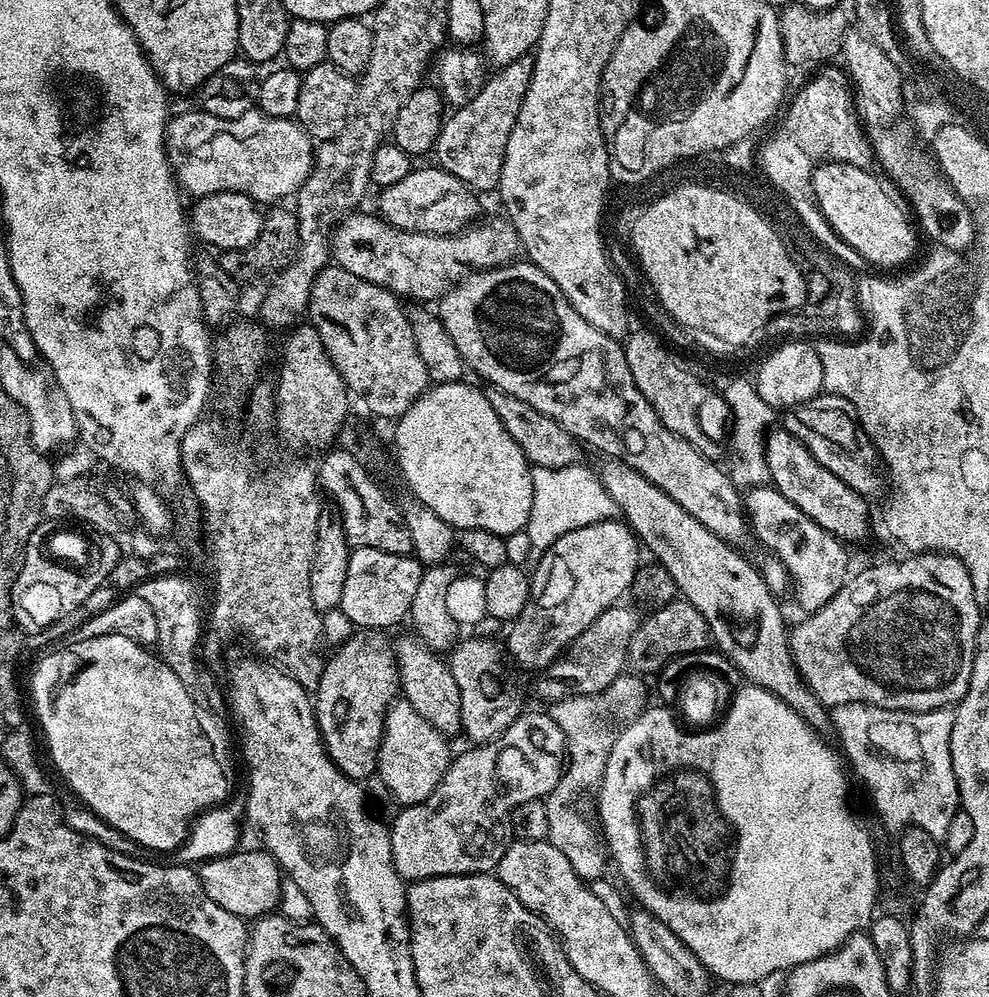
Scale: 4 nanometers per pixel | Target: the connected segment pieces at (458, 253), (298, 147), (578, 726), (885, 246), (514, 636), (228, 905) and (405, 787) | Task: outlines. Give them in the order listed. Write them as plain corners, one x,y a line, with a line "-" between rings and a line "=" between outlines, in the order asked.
357,210
345,216
332,229
331,259
335,267
350,270
350,274
382,286
398,298
412,300
408,302
439,301
449,288
459,284
465,276
511,264
519,257
516,255
522,252
518,234
507,218
481,219
454,236
431,236
396,228
379,215
371,216
364,211
=
203,110
196,112
180,112
169,119
164,129
164,148
168,151
168,164
171,166
176,178
176,183
185,193
193,192
193,197
199,198
209,196
215,192
244,192
251,200
255,200
264,206
272,206
277,202
284,202
289,198
295,197
300,191
300,187
306,182
306,178
312,172
312,162
314,159
314,144
307,132
296,123
295,119
274,118
267,116
266,113
259,110
249,110
242,114
236,120
227,120
226,118
212,116
=
568,696
564,700
553,701
548,709
551,720
562,730
566,755
564,771
555,784
554,790
548,792
544,800
550,821
548,840
569,859
574,872
585,882
599,880
605,875
605,853
602,850
600,853
598,848
600,838
597,829
594,826
594,829
592,828
575,804
582,792
599,785
614,742
609,726
604,724
598,716
604,708
596,702
595,697
=
822,164
814,170
812,185
816,191
816,203
828,225
858,255
865,256
872,264
896,268
915,254
916,236
899,208
901,205
886,198
881,181
873,173
849,164
=
620,518
594,522
590,526
570,530
570,534
562,534
558,542
554,542
545,552
539,553
537,560
540,561
537,562
536,569
531,569
529,586
531,600
516,619
511,621
509,628
512,629
508,632
508,640
506,639
507,655
521,669
522,667
536,668
535,670
549,668
596,621
598,614
625,599
624,592
626,596
631,589
636,569
642,563
640,552
642,553
642,548
635,532
=
233,850
226,856
216,856
199,865
198,875
202,890
213,902
218,902
222,910
241,918
259,918
275,913
280,904
280,880
282,869
267,850
260,852
240,852
=
400,698
389,707
384,716
384,737
380,740
378,757
378,778
388,787
389,794
397,805
423,804
430,794
442,782
449,764
454,759
454,752
448,749
449,741
414,706

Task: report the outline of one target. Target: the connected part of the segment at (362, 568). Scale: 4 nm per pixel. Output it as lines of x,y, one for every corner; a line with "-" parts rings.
354,548
348,553
346,584
342,586
342,602
339,608
346,618
360,630
384,630
392,628
412,610
414,594
422,578
424,568
415,555
386,554
386,550

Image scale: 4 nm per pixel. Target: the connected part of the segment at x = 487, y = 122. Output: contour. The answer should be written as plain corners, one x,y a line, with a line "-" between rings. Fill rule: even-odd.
532,54
514,58
514,62
492,74
496,76
489,75
475,98
459,105
453,111
456,113
453,116
451,113
440,125
434,149
435,163
445,172
454,174
454,178
458,178
477,194
495,193
500,187
506,146
532,81
535,61
536,57

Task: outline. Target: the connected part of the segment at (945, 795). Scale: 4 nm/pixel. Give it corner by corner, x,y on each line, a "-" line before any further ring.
854,702
853,704
839,704
838,707
831,709
830,712
830,728
834,733
836,731
836,736
840,739
840,744
844,747
843,755
846,757
848,755
847,763
850,765
852,763
852,768
856,771
856,776
861,780
862,783
868,787
868,792
872,795
872,804
874,807
880,811
880,816
884,819
884,824
888,828
896,828
896,830
903,830
910,826
921,827
923,830
926,830
927,833
932,834
937,838
944,838
947,834
947,827
950,826
951,820
954,818
957,812
961,811
960,807
960,795
958,794
958,786
956,785
956,779
954,778
954,770
952,769
952,759
950,758
950,730
954,726
954,711
951,707
946,708
935,708
934,710
930,710
929,712
903,712
902,710
894,710
893,708
879,708
878,706
874,706
873,704
863,704
862,702

